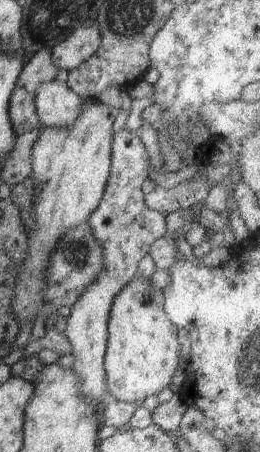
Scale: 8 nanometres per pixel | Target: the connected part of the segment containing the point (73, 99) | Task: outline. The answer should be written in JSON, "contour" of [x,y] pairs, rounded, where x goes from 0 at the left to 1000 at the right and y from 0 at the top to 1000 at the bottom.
{"contour":[[[208,175],[138,192],[131,230],[162,281],[277,281],[308,254],[315,217]]]}

